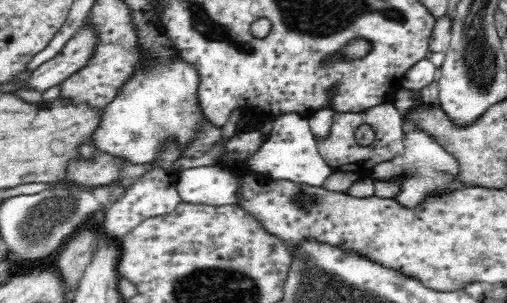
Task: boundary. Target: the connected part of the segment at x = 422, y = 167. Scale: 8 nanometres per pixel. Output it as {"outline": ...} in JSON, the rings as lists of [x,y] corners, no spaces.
{"outline":[[[411,129],[402,137],[399,155],[394,160],[377,164],[370,173],[370,177],[380,181],[392,181],[398,175],[406,174],[406,179],[400,183],[400,191],[392,198],[401,206],[412,208],[420,206],[426,195],[464,188],[465,186],[460,185],[460,180],[457,179],[458,169],[457,158],[445,151],[432,135],[428,132],[421,132],[419,129]]]}

